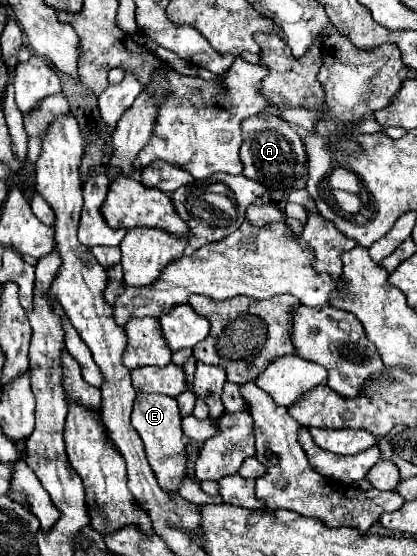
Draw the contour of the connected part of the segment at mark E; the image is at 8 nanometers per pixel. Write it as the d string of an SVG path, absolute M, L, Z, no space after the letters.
M136 392L136 402L134 402L134 412L132 412L132 426L140 434L148 462L160 482L162 488L176 492L180 486L180 480L186 474L186 438L180 426L180 410L178 402L172 396L166 394L152 394L152 392Z

